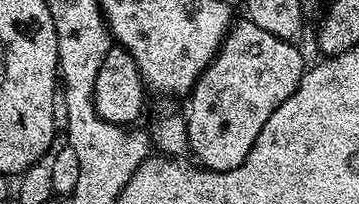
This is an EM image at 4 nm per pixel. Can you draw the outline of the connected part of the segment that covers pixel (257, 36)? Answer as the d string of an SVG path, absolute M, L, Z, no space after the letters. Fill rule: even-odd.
M242 18L239 24L238 21L231 23L221 50L204 69L202 77L194 83L194 89L185 101L184 115L190 152L201 167L223 172L240 166L240 162L248 158L248 150L252 150L260 130L264 130L264 122L268 122L274 111L293 94L308 67L308 61L302 57L302 52L296 45L297 43L276 38L266 30L260 30L260 26L256 26L256 22L248 18Z

